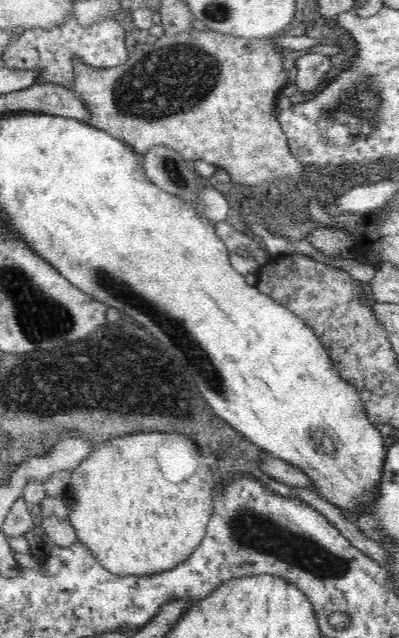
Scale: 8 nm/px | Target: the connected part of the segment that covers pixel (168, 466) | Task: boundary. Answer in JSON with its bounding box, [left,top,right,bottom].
[61,432,218,575]

